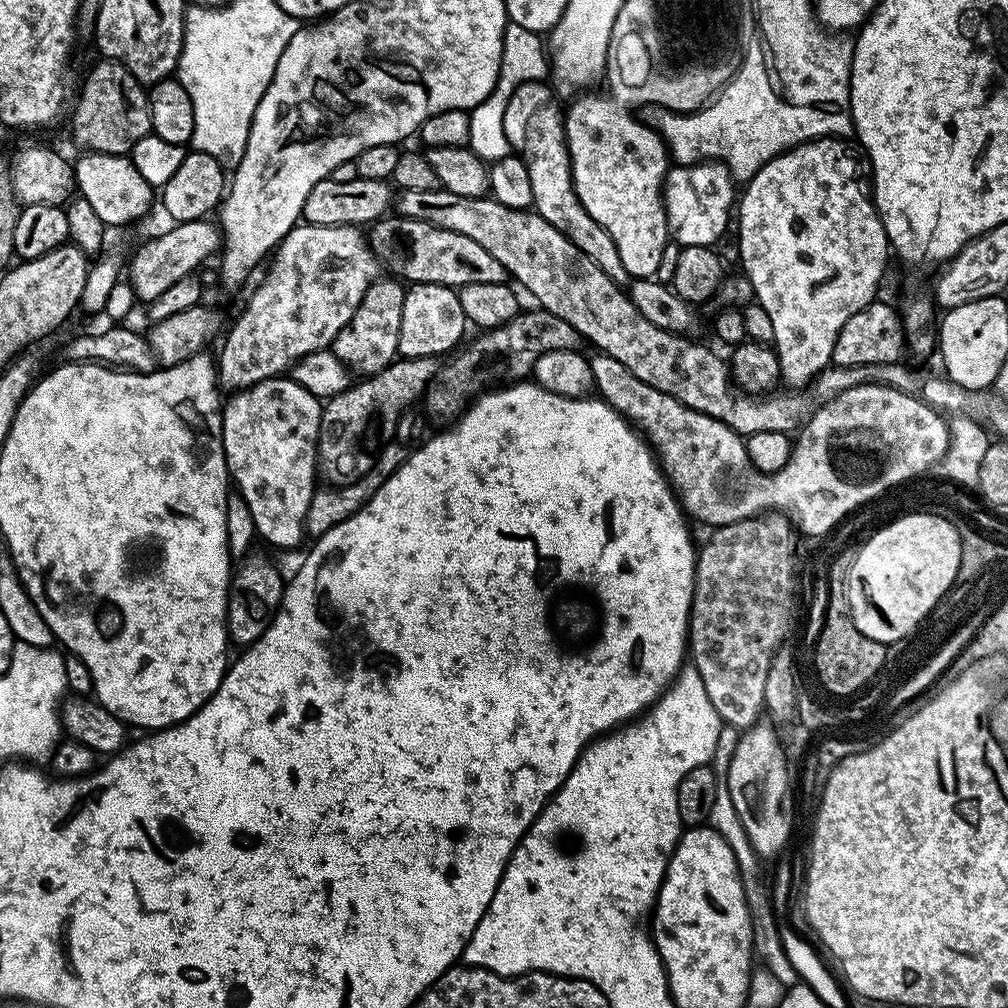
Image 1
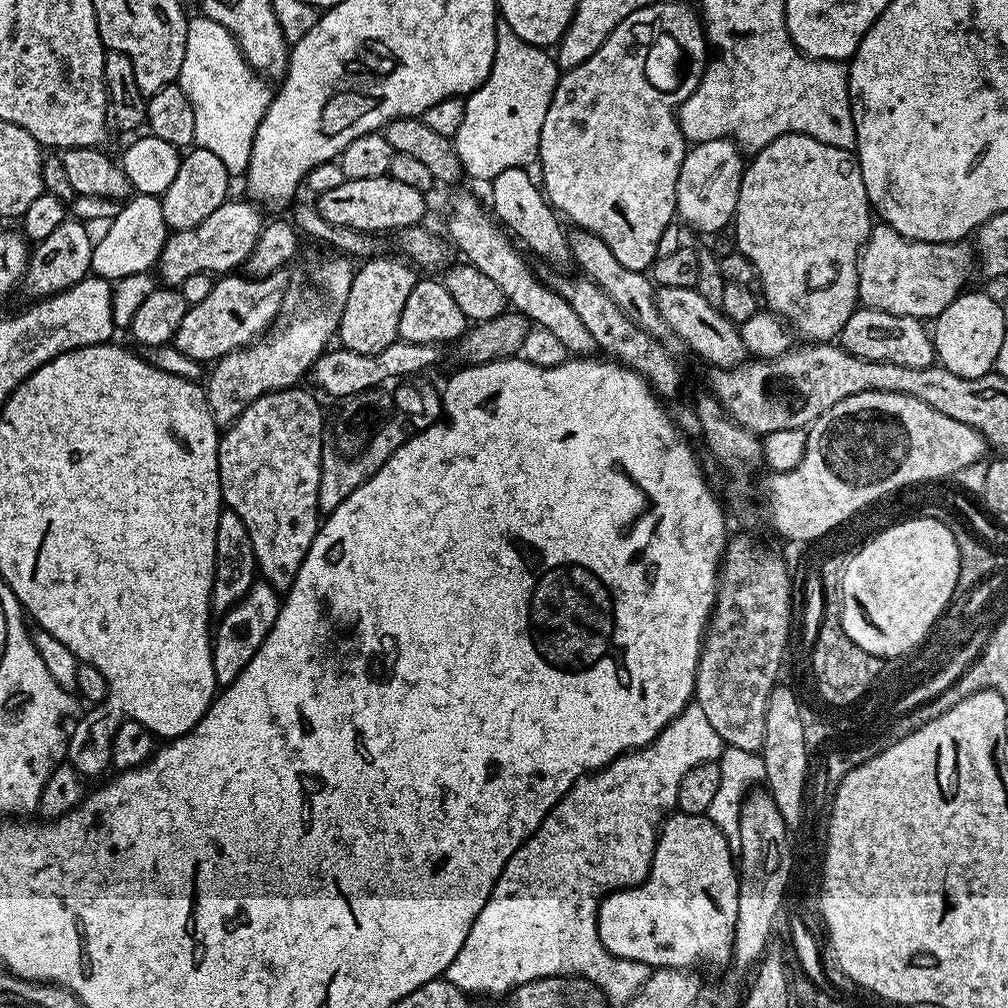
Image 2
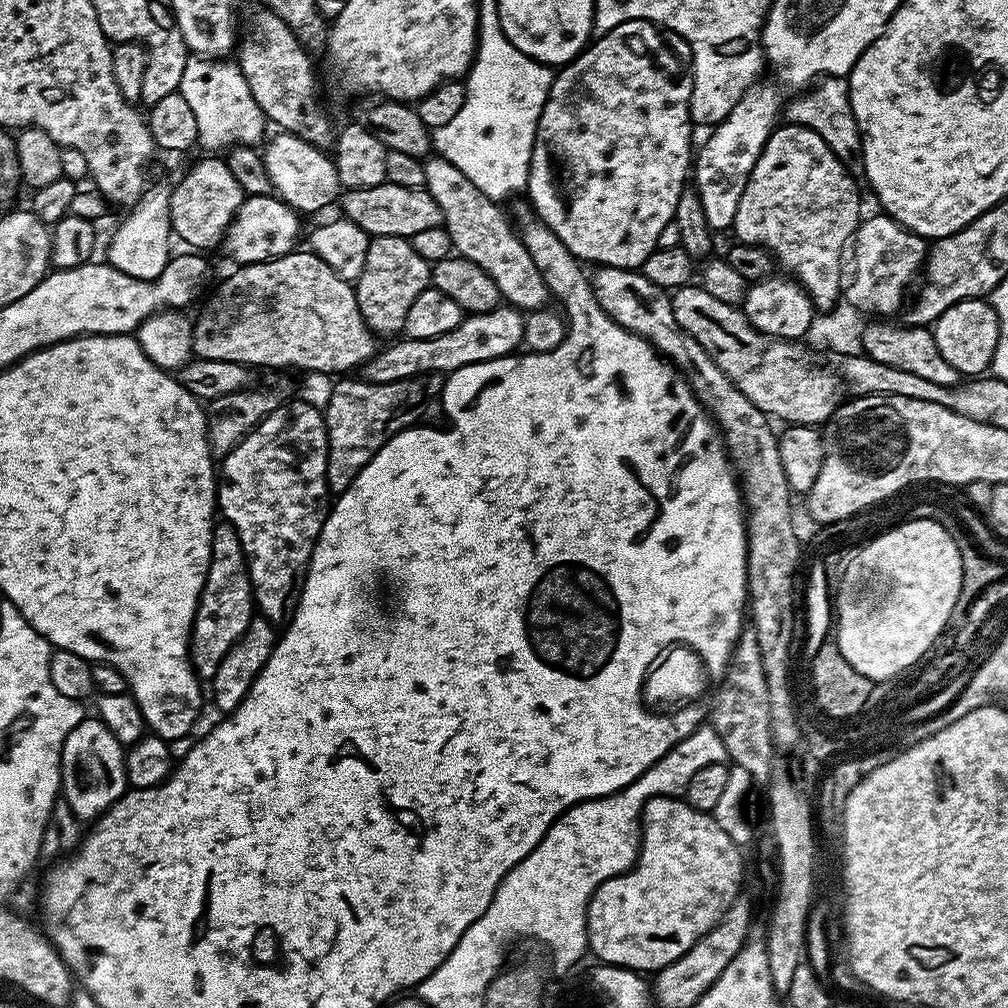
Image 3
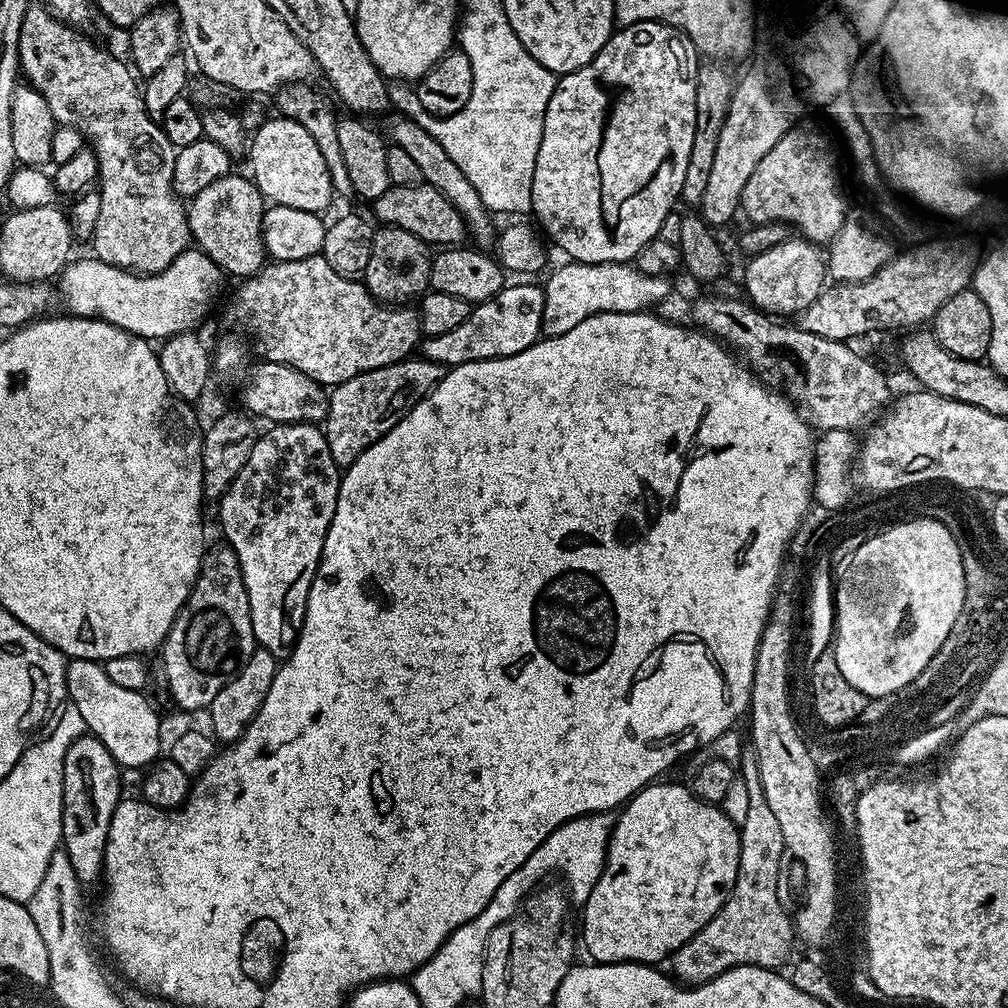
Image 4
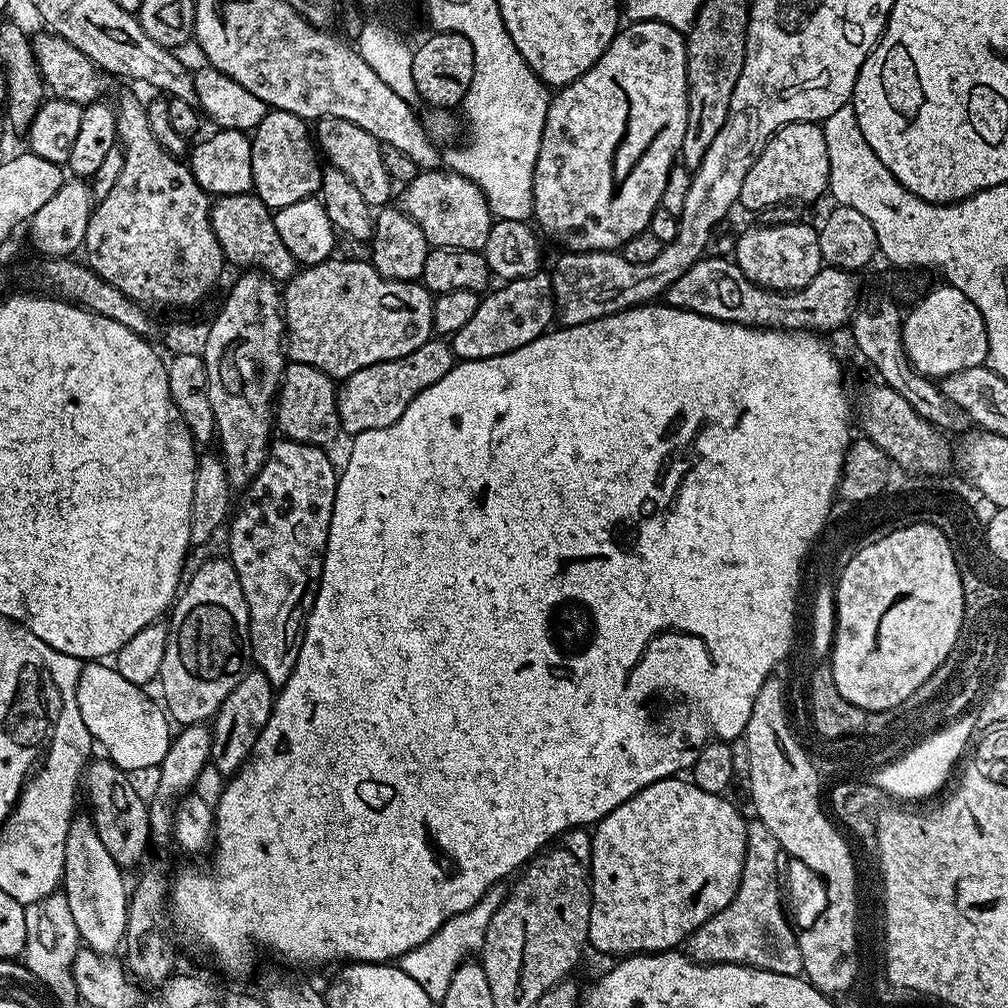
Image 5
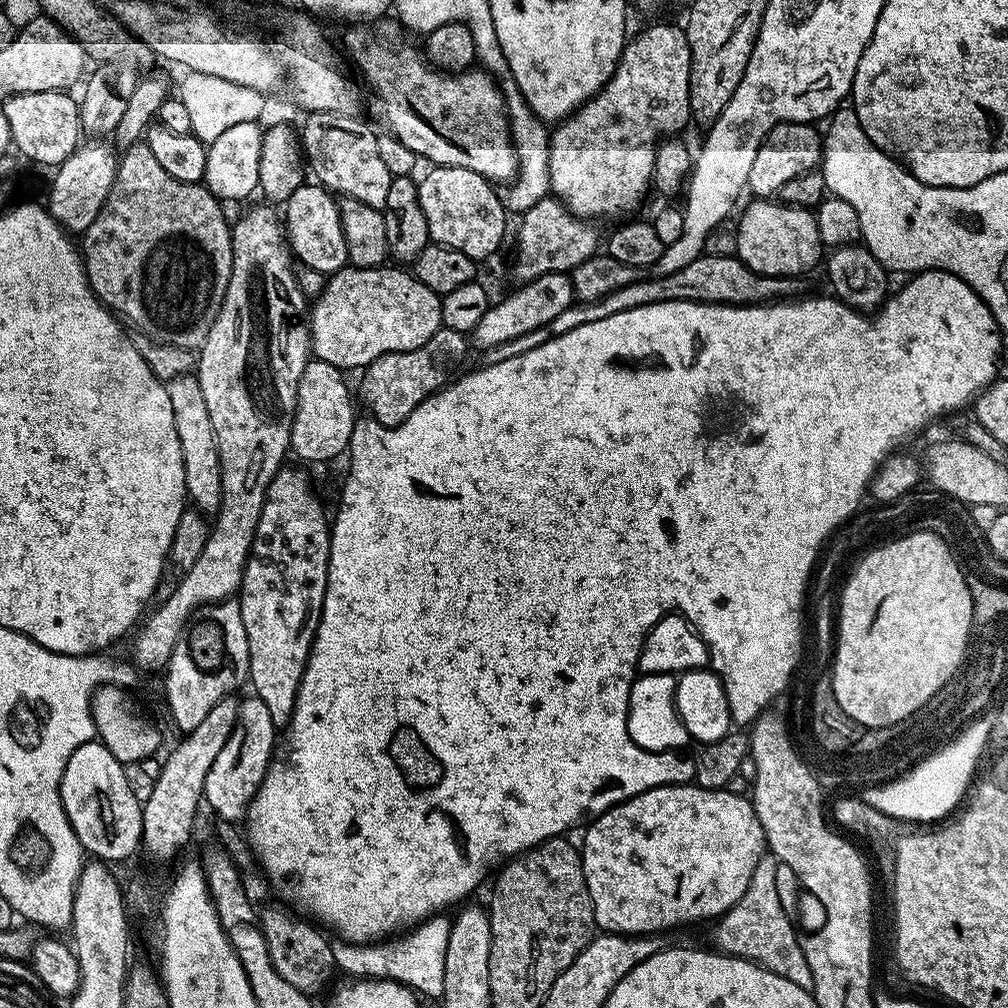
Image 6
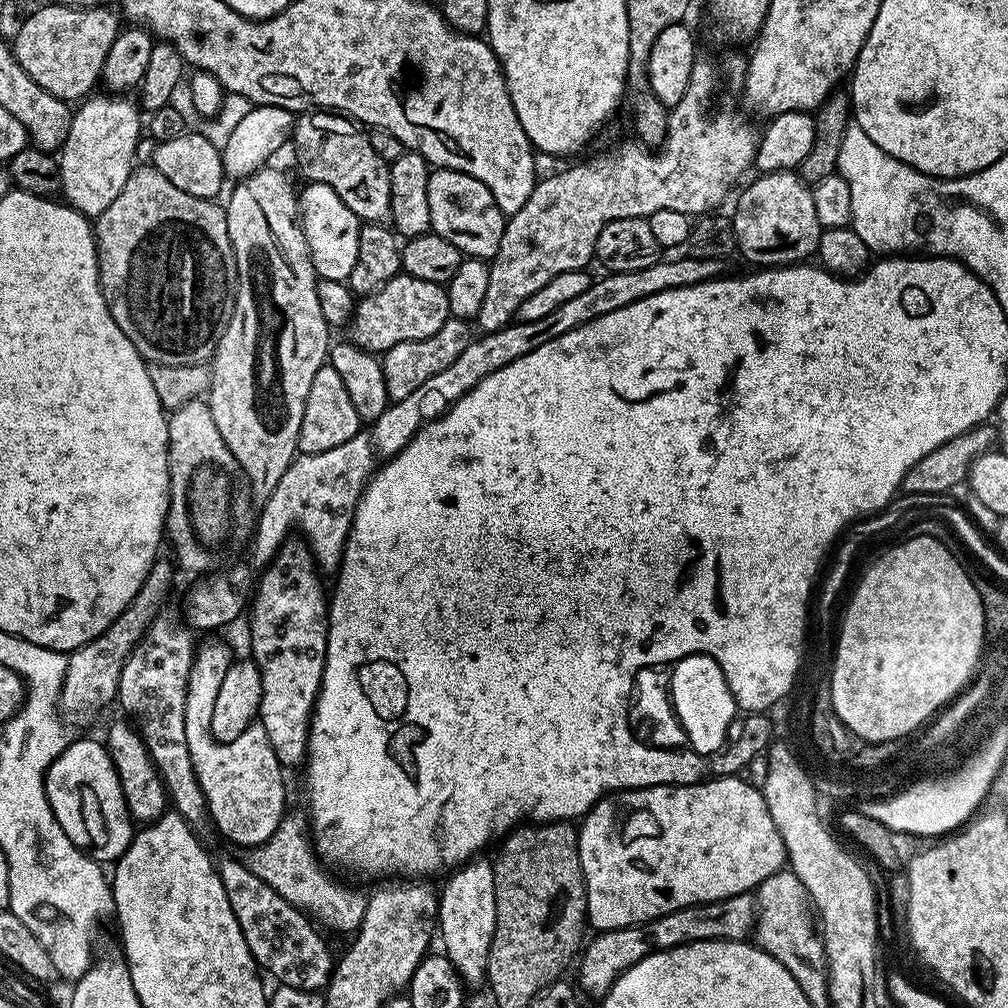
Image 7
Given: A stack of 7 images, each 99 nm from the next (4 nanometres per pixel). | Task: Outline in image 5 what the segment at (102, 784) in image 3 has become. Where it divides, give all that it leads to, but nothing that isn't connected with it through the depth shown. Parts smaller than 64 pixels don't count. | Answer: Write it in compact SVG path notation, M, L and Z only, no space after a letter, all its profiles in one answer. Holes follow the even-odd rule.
M73 815L66 836L66 858L62 891L74 914L81 941L101 954L112 954L124 943L128 930L129 885L124 885L125 869L110 858L107 839L88 816Z

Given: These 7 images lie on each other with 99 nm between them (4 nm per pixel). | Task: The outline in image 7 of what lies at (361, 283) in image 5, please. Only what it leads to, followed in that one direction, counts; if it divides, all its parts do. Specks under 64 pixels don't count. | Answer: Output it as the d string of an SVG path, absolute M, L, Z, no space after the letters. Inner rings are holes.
M401 274L386 282L377 292L363 297L355 305L351 339L357 347L367 352L383 354L398 346L398 342L430 338L430 334L442 330L449 318L445 285L422 282L422 278Z

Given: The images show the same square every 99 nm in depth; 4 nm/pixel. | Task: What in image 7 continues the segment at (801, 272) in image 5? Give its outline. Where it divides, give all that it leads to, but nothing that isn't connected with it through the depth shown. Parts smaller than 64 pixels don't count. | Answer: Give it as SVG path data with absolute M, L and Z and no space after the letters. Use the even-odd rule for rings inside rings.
M792 170L765 172L755 178L757 180L737 198L736 212L731 213L739 255L741 257L744 255L752 266L783 266L807 261L817 251L822 231L818 222L818 214L814 214L812 188Z

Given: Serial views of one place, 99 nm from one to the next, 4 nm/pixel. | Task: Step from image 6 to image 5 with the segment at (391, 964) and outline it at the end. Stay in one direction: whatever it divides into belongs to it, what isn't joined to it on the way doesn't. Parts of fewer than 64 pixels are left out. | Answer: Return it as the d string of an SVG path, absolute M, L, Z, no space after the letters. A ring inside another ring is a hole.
M497 886L490 891L470 910L450 918L440 927L422 946L410 950L405 956L400 957L398 961L399 968L414 978L426 994L434 1002L439 1002L446 998L446 990L450 987L450 978L454 978L456 969L465 963L469 958L481 951L484 947L484 935L490 926L490 918L498 910L498 906L504 901L506 892L503 887Z

